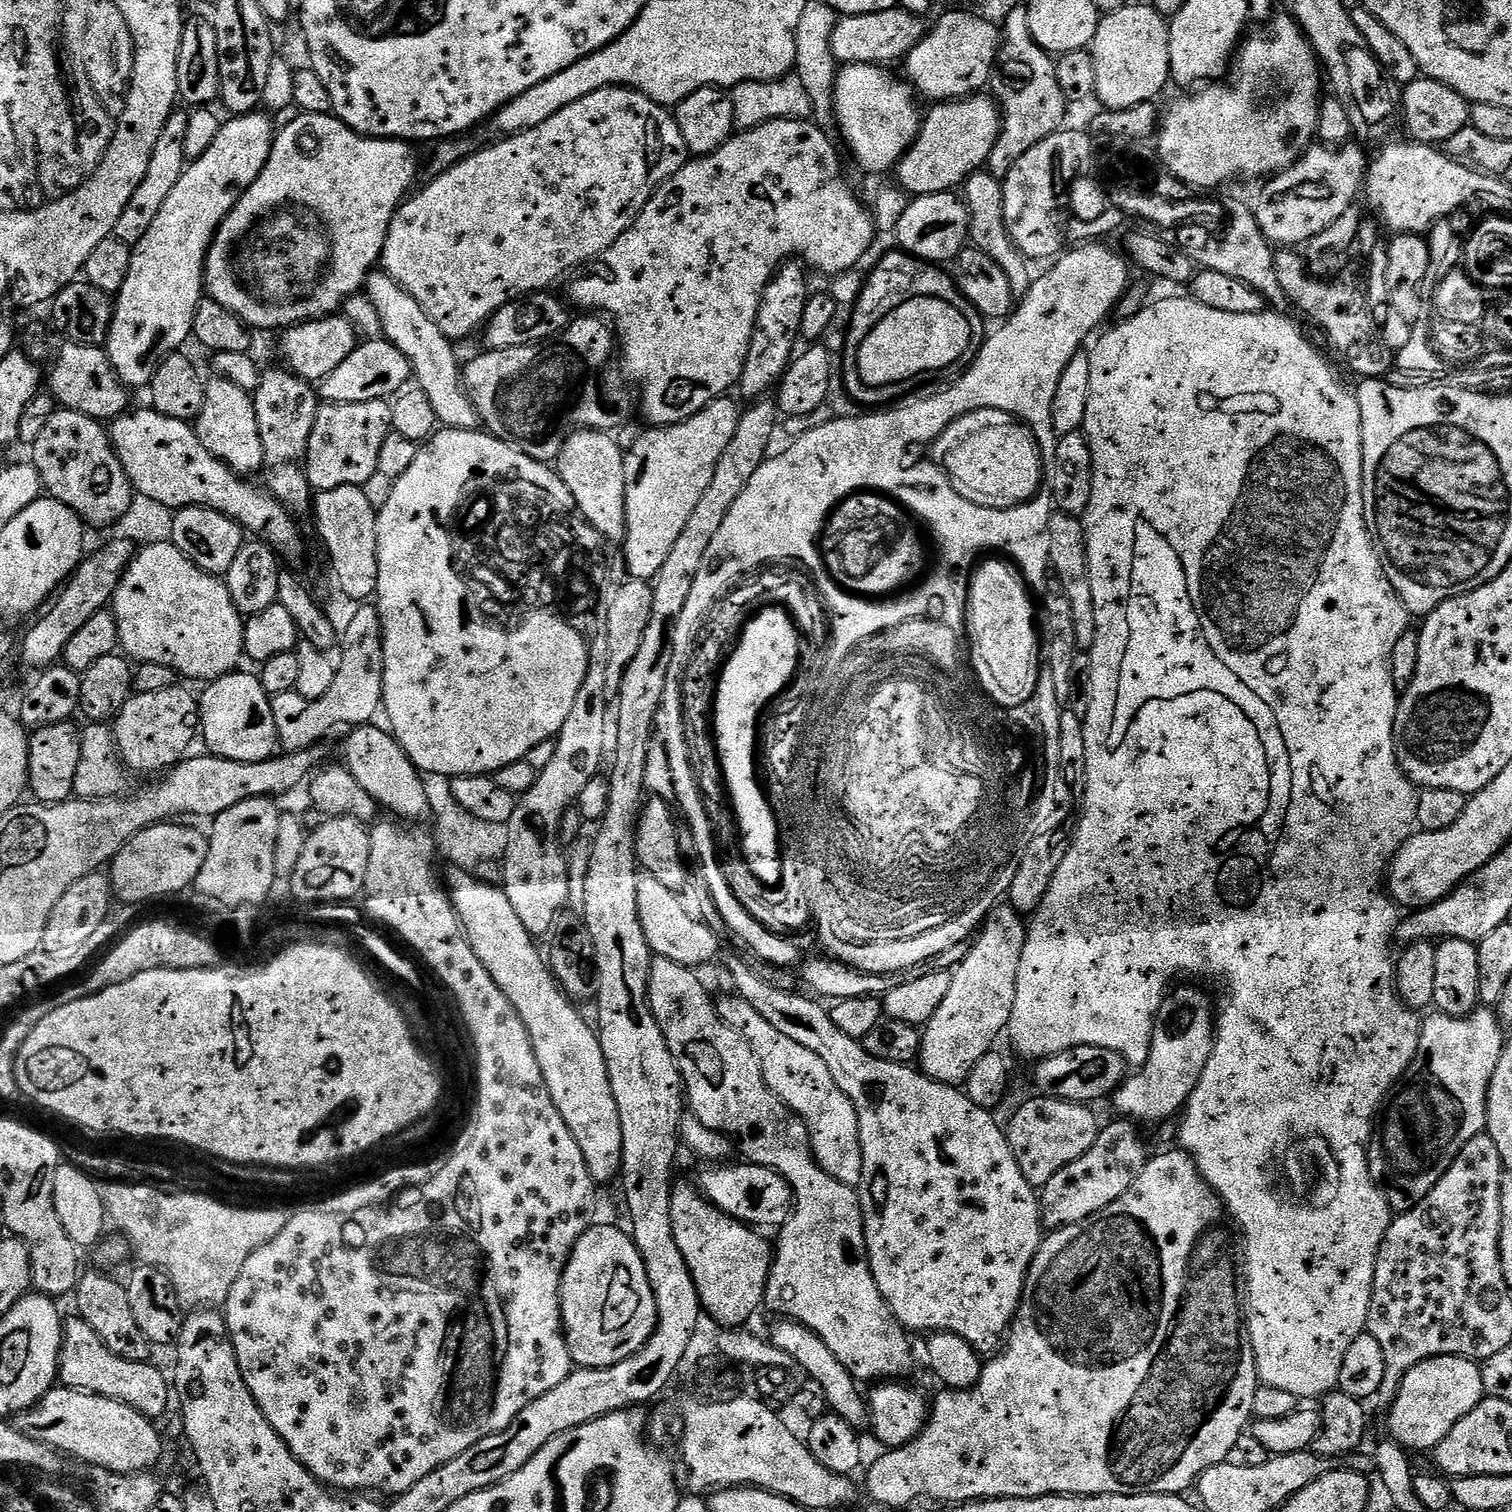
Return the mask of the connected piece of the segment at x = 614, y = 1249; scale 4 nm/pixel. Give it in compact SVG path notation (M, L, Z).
M593 1223L576 1240L560 1283L560 1313L564 1319L564 1337L576 1368L609 1368L630 1358L656 1329L656 1303L646 1278L642 1254L638 1254L631 1235L612 1224Z

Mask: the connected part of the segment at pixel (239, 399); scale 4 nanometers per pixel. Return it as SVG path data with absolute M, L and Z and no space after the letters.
M219 378L209 379L204 386L202 410L197 414L194 427L202 446L223 464L244 478L252 478L264 466L262 438L258 434L258 418L254 414L252 396L242 386Z

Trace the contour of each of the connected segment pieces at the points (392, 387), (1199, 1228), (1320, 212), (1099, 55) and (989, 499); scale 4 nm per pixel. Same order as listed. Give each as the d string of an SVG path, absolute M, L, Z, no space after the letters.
M368 338L357 343L356 349L350 354L350 358L346 358L346 362L339 364L335 370L330 370L330 374L326 374L326 378L319 381L318 396L321 401L330 404L388 400L412 379L412 367L402 350L383 338Z
M1183 1150L1176 1152L1164 1152L1161 1156L1153 1155L1144 1169L1138 1174L1138 1178L1110 1206L1098 1210L1090 1218L1086 1218L1077 1224L1064 1224L1057 1232L1052 1232L1043 1237L1040 1241L1040 1248L1036 1251L1036 1257L1028 1266L1028 1277L1024 1279L1024 1293L1020 1299L1020 1309L1016 1311L1016 1318L1012 1322L1011 1329L1006 1337L1006 1343L991 1357L992 1360L983 1365L980 1370L980 1377L975 1386L967 1390L950 1388L940 1390L930 1404L930 1415L924 1429L915 1436L908 1444L903 1444L900 1448L885 1451L885 1456L880 1456L872 1464L872 1469L868 1472L868 1496L876 1504L881 1504L884 1508L908 1508L915 1500L919 1502L939 1502L941 1505L966 1504L970 1500L993 1500L994 1498L1038 1498L1039 1496L1097 1496L1098 1494L1184 1494L1195 1485L1200 1479L1200 1475L1210 1466L1223 1464L1229 1459L1228 1456L1236 1448L1236 1443L1240 1440L1240 1435L1245 1435L1250 1421L1253 1419L1254 1395L1260 1387L1260 1376L1257 1373L1256 1359L1250 1350L1246 1350L1246 1336L1242 1331L1242 1292L1236 1289L1236 1272L1238 1276L1238 1264L1232 1261L1232 1256L1228 1253L1228 1232L1224 1229L1226 1221L1226 1209L1223 1199L1220 1198L1212 1187L1204 1181L1200 1171L1196 1168L1196 1161Z
M1349 142L1343 147L1336 146L1312 146L1304 153L1300 159L1289 164L1287 168L1275 173L1267 181L1268 184L1260 192L1260 197L1254 203L1256 221L1262 230L1262 234L1273 246L1303 246L1310 238L1322 234L1330 222L1338 222L1346 210L1353 207L1352 200L1357 195L1361 195L1364 181L1366 179L1366 169L1370 163L1369 157L1364 157L1362 149L1356 142Z
M1130 2L1125 8L1101 15L1100 25L1094 34L1090 51L1094 62L1095 99L1101 100L1105 109L1117 112L1130 106L1155 101L1156 95L1170 84L1170 42L1168 41L1169 21L1156 13L1151 3Z
M983 408L956 419L930 446L933 463L939 464L948 483L979 508L1008 509L1031 501L1041 489L1044 460L1031 428L1014 416Z

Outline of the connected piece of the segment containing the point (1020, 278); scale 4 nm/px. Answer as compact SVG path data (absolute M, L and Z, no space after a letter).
M981 170L968 177L962 185L962 199L968 207L970 244L971 247L982 250L982 254L994 258L994 262L998 262L998 266L1006 270L1006 278L1010 278L1013 297L1022 298L1032 289L1033 265L1016 249L1012 235L1008 233L1004 217L1004 185L999 179L995 180L991 174L993 175L991 171Z

